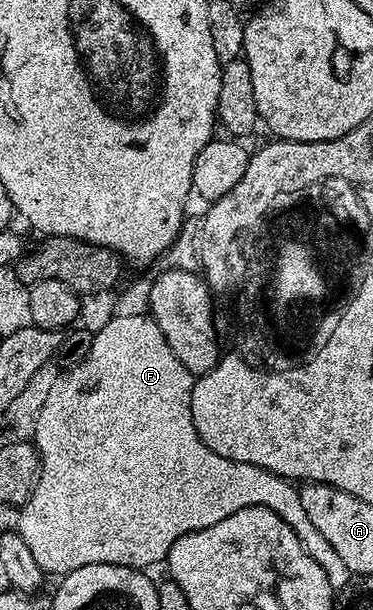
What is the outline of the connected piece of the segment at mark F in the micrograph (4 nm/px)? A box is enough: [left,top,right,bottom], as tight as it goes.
[18,315,354,590]

